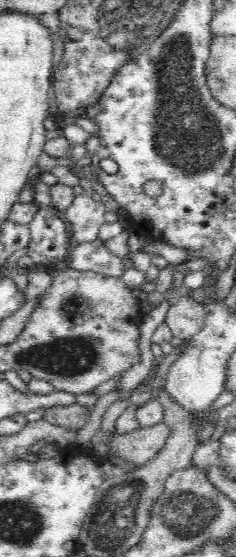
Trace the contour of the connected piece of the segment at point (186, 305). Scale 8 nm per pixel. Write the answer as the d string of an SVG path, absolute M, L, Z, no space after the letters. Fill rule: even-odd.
M183 286L180 292L176 303L169 307L165 322L174 337L187 340L204 327L207 310L190 296L190 289Z

